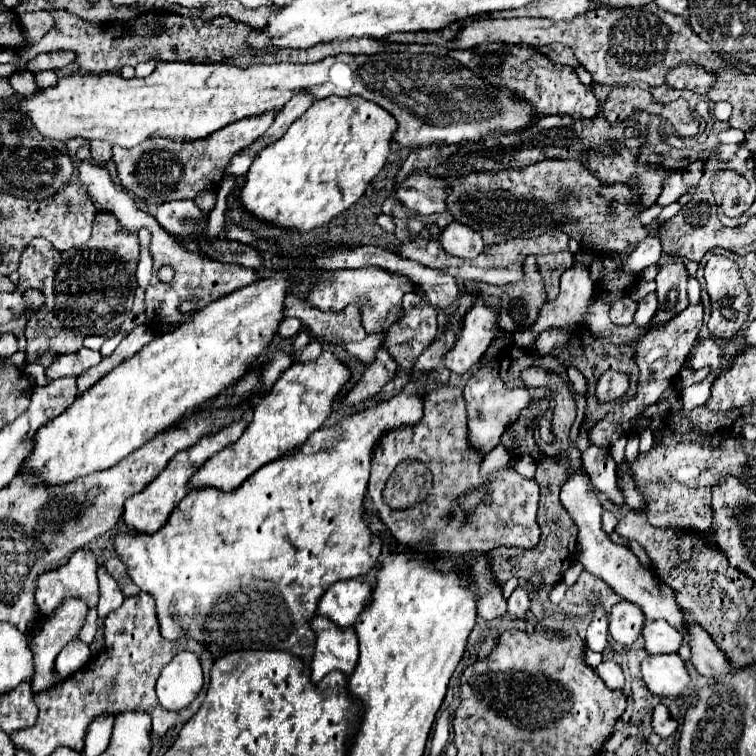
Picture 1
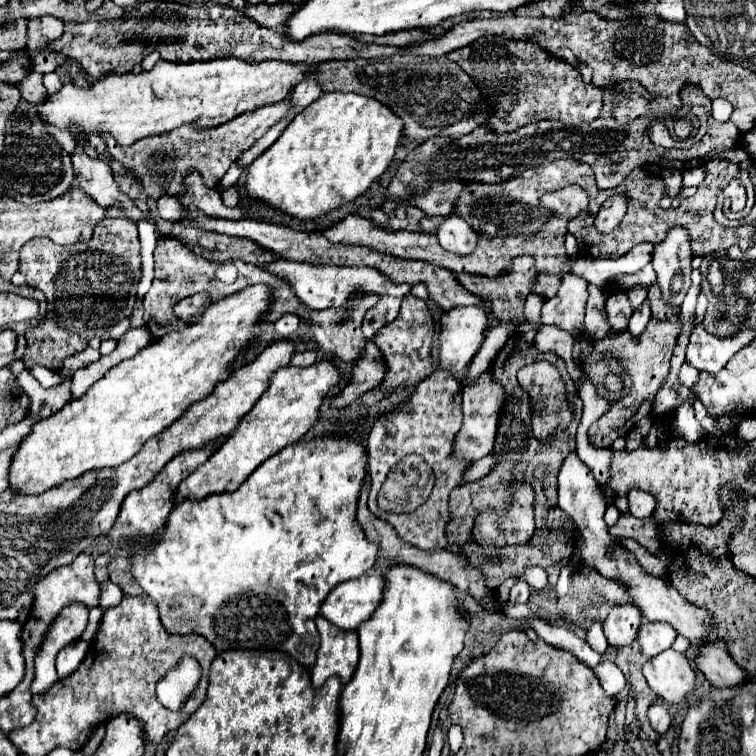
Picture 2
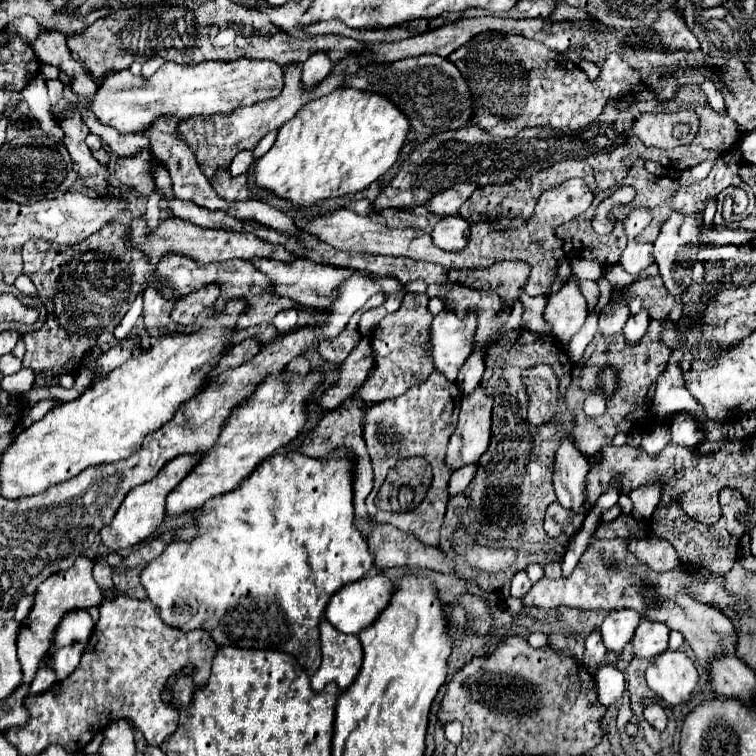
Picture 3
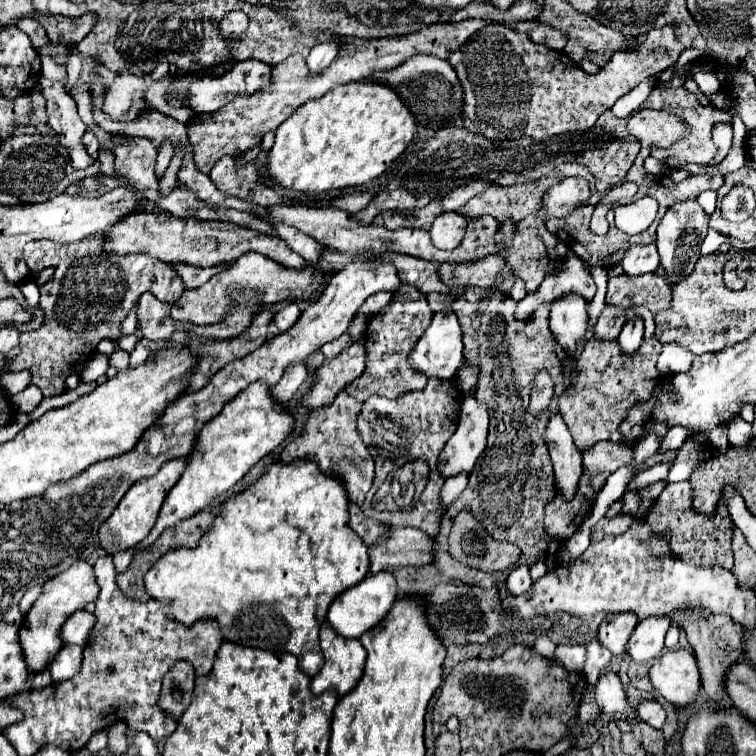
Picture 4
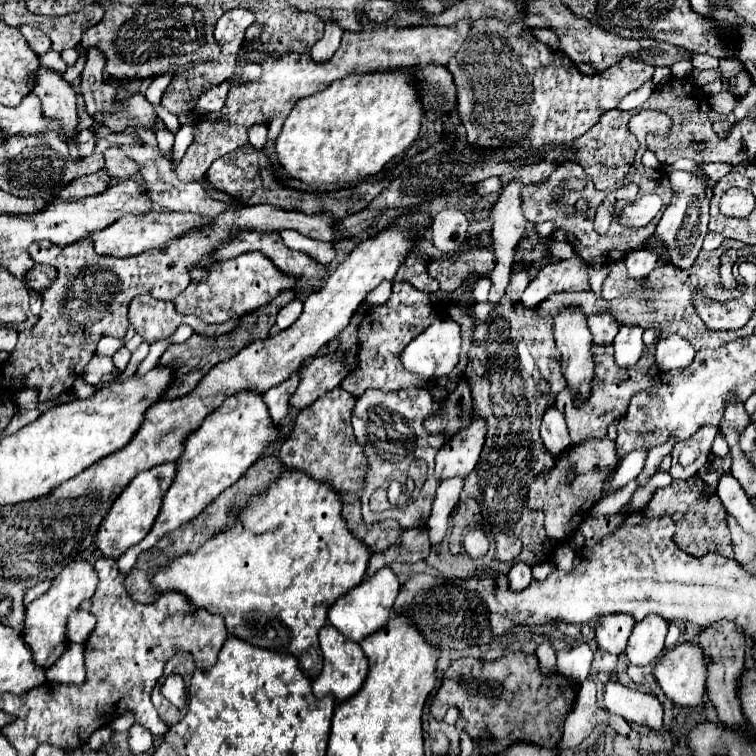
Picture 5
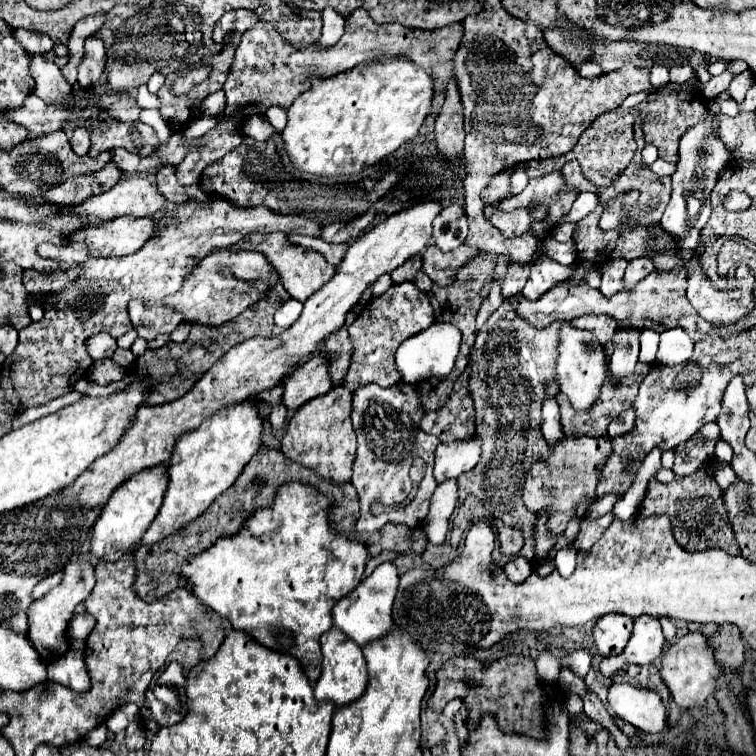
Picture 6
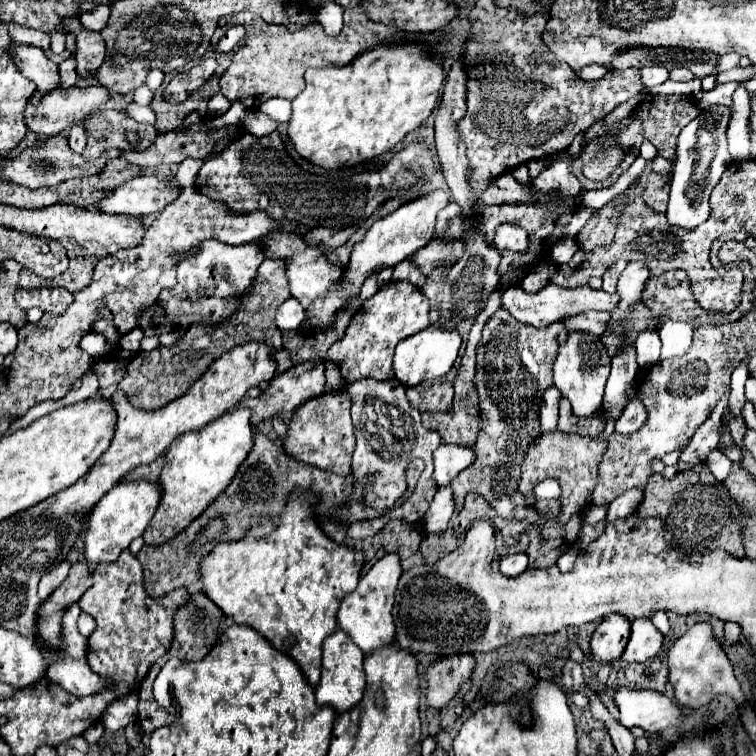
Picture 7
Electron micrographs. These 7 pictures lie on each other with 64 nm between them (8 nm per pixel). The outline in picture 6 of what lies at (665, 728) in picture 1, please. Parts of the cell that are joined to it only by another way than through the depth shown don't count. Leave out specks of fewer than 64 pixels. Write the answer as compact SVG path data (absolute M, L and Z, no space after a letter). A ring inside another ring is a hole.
M612 684L608 688L608 706L616 716L638 730L660 732L666 726L666 708L652 690L634 688L630 684Z

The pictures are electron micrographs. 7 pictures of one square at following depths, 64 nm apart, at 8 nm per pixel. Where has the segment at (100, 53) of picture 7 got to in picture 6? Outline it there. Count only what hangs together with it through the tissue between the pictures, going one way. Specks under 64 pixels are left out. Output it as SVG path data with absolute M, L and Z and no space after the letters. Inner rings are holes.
M86 38L86 56L78 66L78 84L84 92L92 92L104 72L106 50L100 38Z

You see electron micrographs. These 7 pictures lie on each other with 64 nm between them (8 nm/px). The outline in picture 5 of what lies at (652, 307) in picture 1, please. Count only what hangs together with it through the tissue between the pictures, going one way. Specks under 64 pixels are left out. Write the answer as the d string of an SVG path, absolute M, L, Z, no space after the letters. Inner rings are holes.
M620 326L618 336L614 338L614 352L618 366L634 366L642 354L644 328L640 326Z

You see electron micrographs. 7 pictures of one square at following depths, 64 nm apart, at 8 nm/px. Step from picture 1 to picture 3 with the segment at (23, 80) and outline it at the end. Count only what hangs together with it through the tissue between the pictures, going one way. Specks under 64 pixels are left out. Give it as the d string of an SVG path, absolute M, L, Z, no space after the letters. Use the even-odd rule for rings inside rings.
M36 76L36 80L32 80L32 84L28 84L28 88L24 88L22 92L22 98L26 100L26 104L30 106L34 118L38 120L38 126L56 136L56 138L64 138L64 132L62 128L54 122L54 118L50 118L50 112L48 112L48 106L50 106L50 100L48 100L48 90L46 90L46 80L44 76Z

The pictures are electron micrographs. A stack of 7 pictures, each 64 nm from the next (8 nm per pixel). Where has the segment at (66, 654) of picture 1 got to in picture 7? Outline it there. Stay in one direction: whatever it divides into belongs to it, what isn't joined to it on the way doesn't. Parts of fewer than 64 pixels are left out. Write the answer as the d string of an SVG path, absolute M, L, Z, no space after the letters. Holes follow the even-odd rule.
M56 660L56 664L48 666L48 678L78 698L100 692L108 684L90 672L86 660Z

